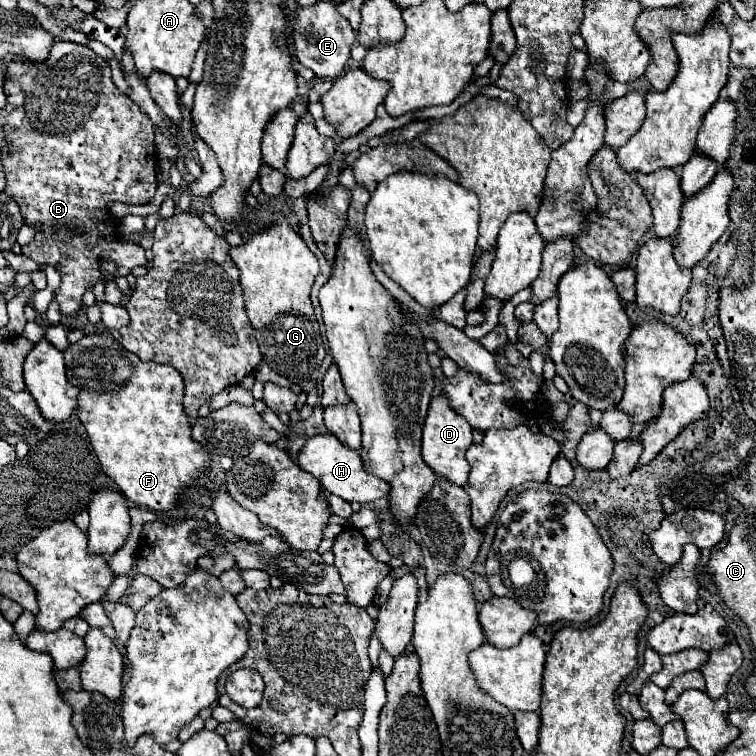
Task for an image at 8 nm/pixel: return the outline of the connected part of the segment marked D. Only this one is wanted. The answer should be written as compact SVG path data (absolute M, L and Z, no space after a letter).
M439 394L431 400L429 414L427 414L427 420L425 420L425 426L423 426L421 454L423 454L425 462L433 468L435 474L445 476L445 478L449 478L451 482L455 482L459 486L463 486L469 478L469 462L465 460L465 450L473 444L471 430L473 430L471 424L451 408L447 396Z

